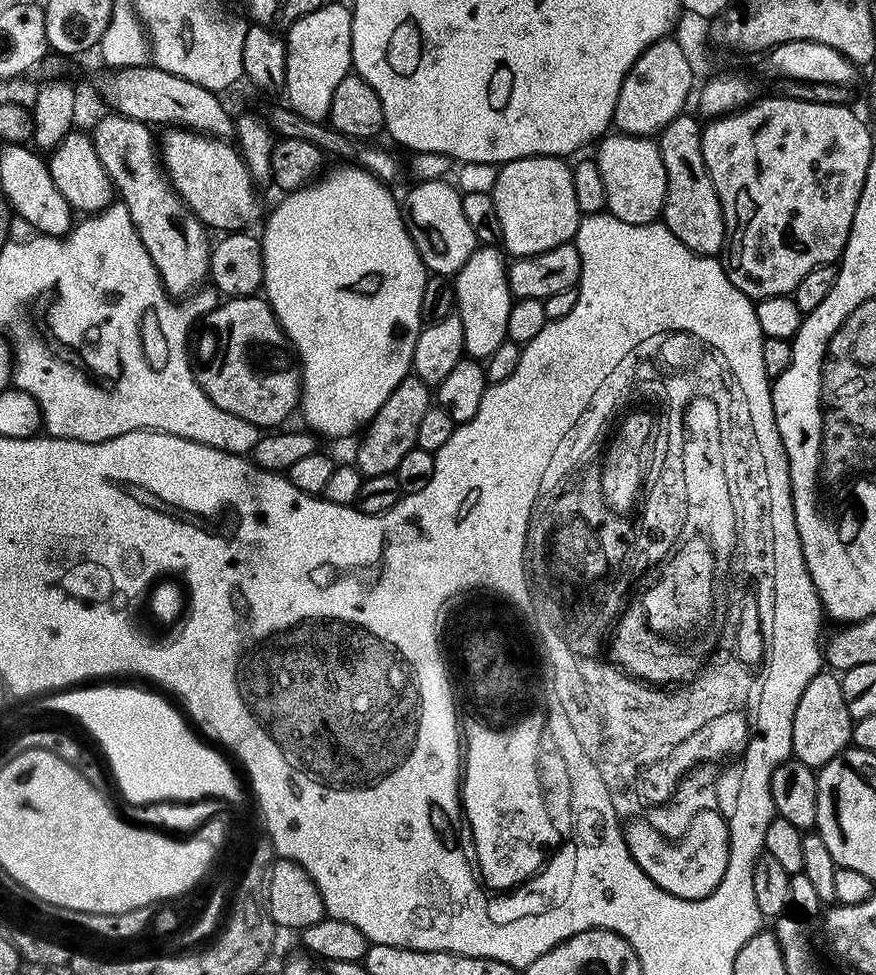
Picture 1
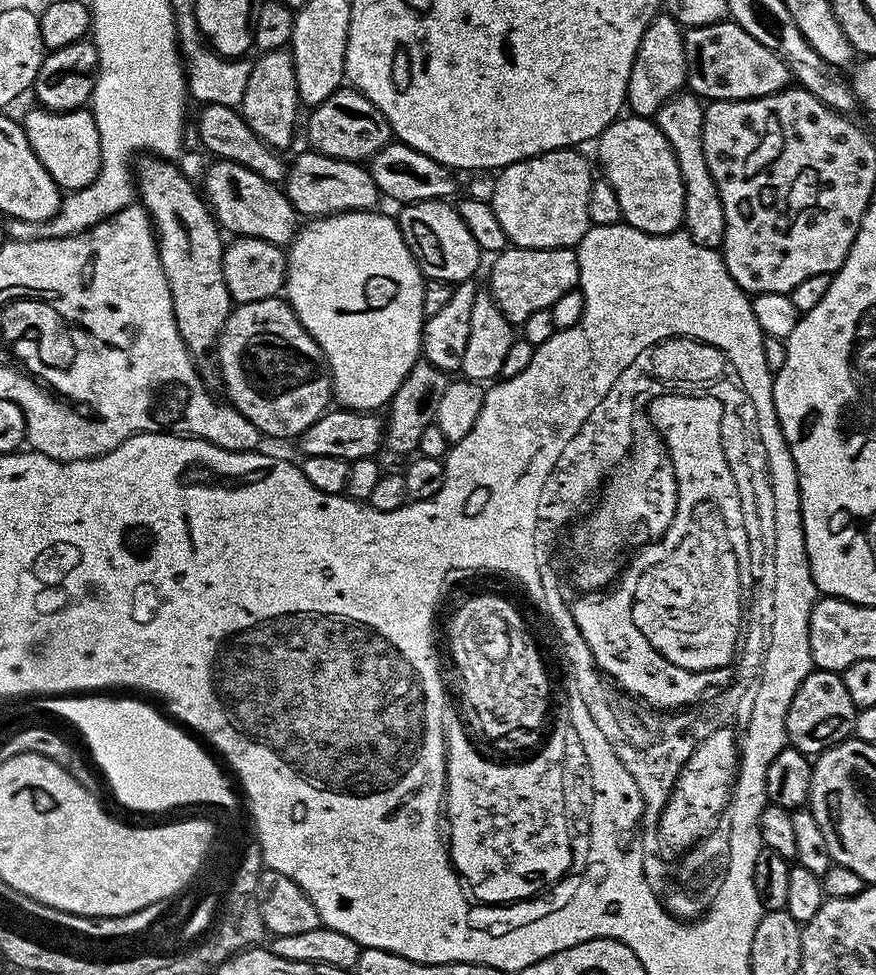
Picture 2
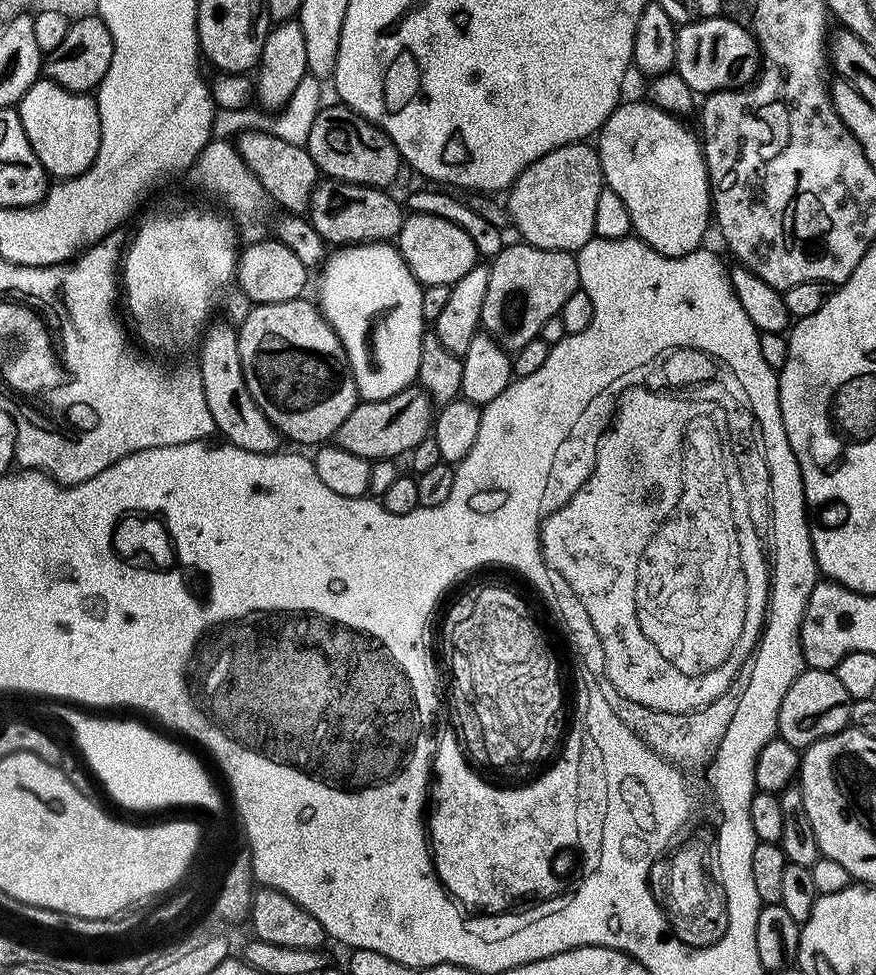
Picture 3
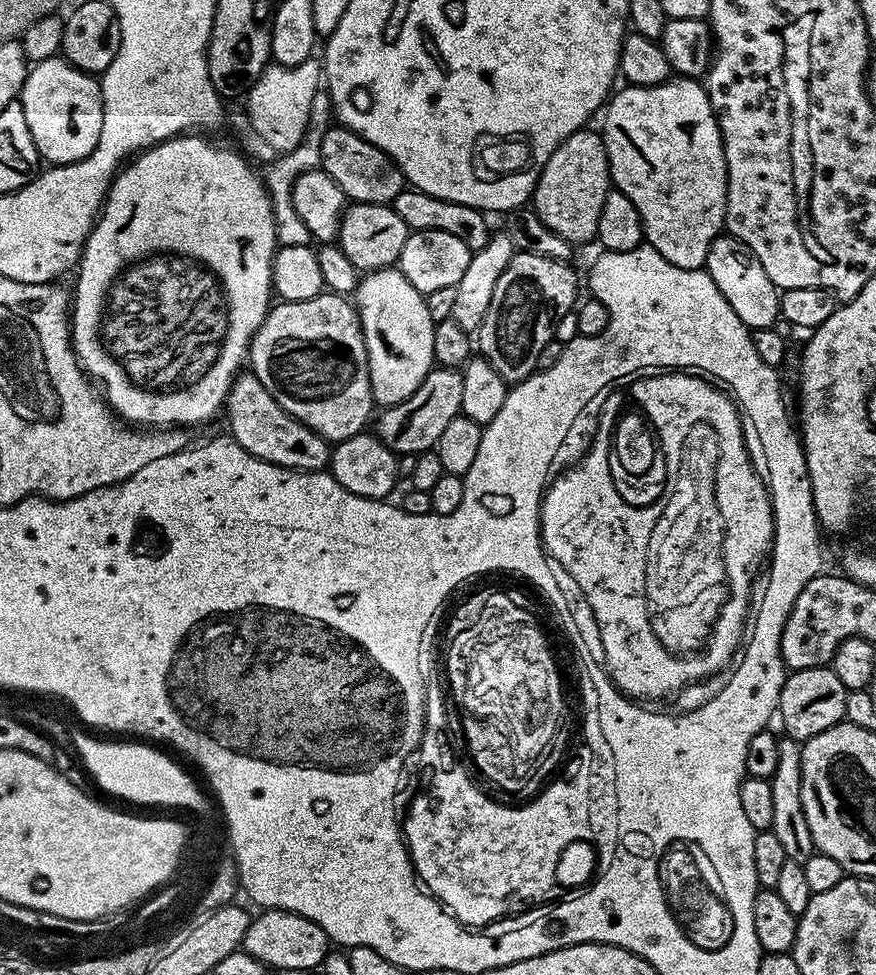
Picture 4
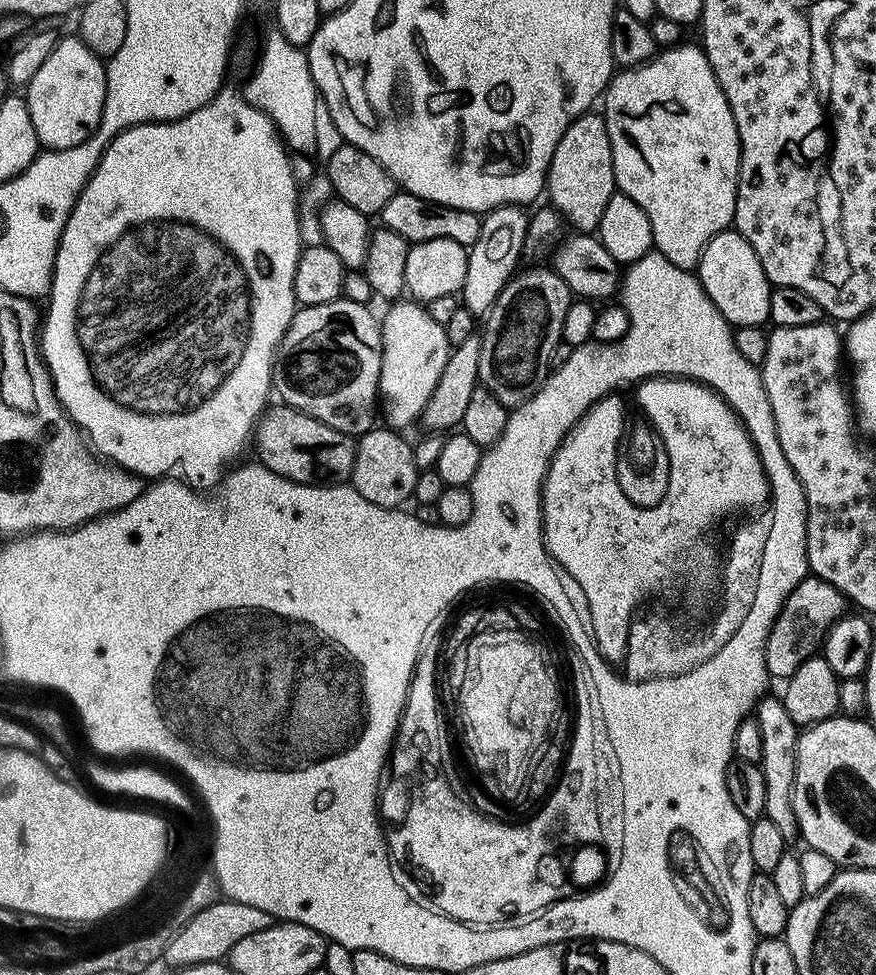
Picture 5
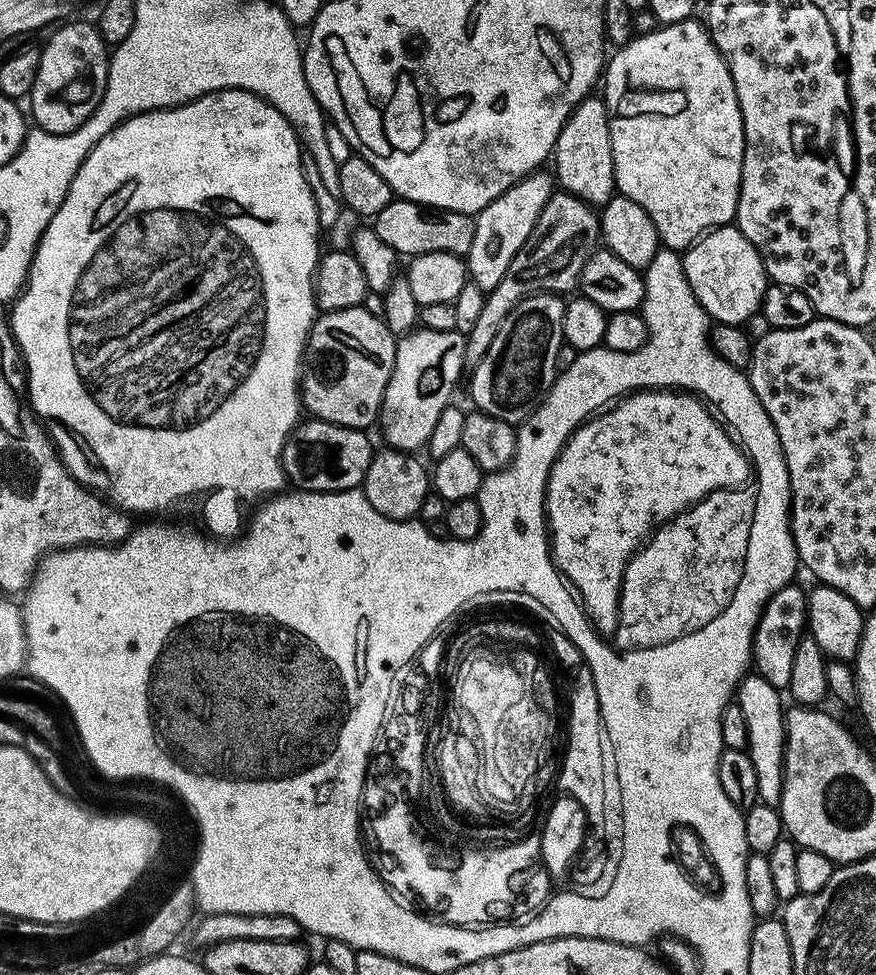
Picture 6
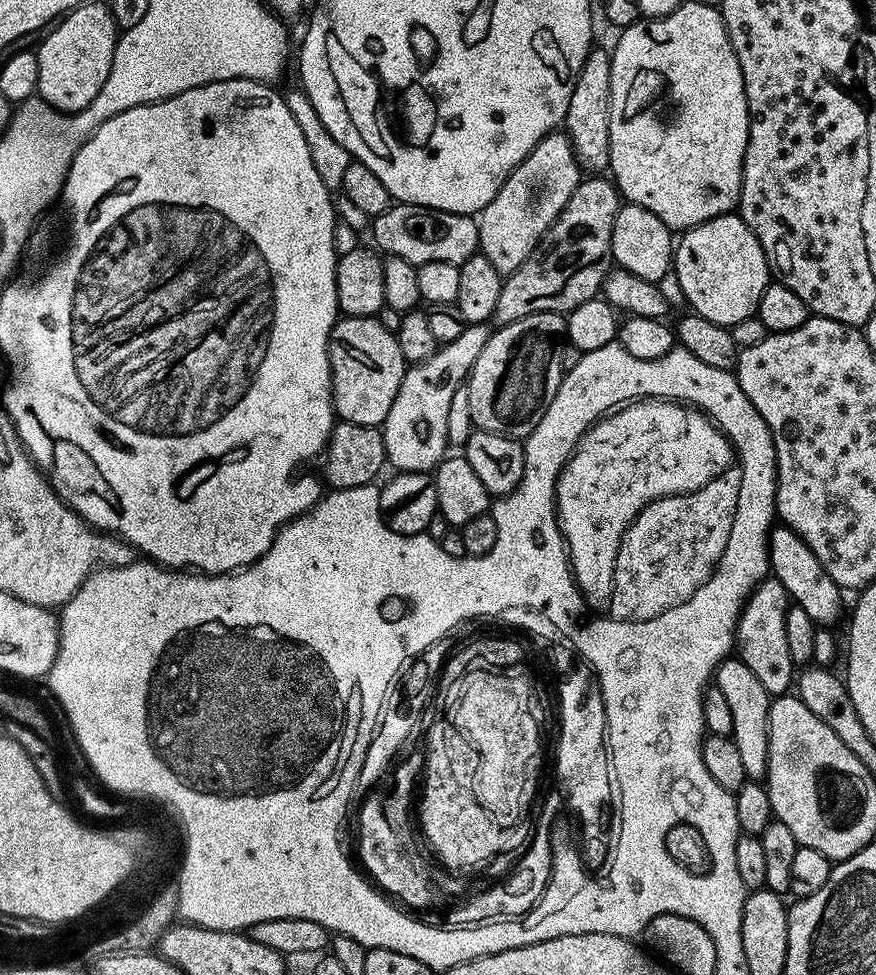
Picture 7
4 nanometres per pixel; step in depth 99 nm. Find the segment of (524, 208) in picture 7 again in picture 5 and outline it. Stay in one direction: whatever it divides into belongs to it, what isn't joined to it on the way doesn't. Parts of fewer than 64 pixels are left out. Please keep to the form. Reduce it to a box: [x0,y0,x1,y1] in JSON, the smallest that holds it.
[462,206,529,317]

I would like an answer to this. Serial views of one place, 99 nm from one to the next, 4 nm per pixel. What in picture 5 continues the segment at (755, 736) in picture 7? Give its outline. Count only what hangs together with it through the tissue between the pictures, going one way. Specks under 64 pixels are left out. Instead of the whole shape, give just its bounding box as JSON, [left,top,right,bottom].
[754,694,801,842]

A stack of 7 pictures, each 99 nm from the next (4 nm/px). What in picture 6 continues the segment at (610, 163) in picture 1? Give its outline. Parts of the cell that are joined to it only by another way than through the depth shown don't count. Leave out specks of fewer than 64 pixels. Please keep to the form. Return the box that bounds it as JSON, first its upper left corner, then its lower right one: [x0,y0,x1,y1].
[602,18,744,250]

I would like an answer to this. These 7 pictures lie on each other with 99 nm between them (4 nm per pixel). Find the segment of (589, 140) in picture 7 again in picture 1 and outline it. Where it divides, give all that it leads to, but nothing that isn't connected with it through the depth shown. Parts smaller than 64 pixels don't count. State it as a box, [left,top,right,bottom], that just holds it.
[491,156,582,257]

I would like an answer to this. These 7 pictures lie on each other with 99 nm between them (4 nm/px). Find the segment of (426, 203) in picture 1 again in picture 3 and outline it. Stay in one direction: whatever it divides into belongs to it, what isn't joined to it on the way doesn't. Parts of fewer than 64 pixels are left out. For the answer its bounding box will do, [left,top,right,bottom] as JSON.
[398,215,478,285]

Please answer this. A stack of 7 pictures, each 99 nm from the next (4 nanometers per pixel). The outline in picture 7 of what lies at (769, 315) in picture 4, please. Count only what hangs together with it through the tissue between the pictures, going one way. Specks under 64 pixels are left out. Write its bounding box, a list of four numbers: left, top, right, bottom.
[674,214,770,326]

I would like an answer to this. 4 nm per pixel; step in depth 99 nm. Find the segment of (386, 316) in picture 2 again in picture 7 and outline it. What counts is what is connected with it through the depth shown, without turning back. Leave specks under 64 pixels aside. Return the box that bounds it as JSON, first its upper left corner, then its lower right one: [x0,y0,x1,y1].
[382,323,490,473]

